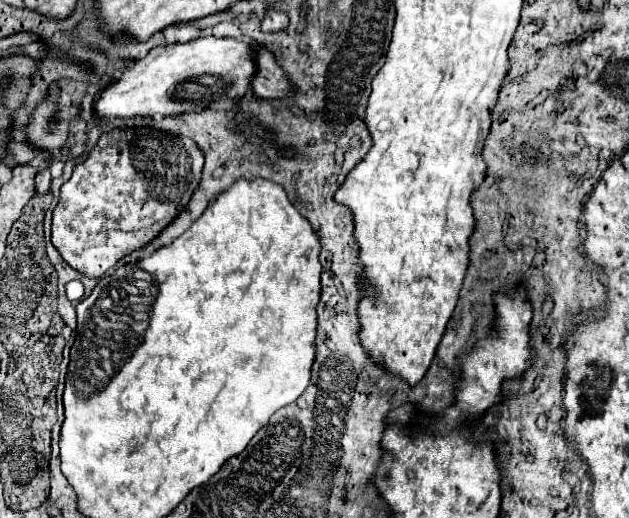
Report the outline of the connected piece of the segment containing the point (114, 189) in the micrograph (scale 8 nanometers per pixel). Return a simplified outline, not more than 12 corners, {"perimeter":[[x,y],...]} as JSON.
{"perimeter":[[103,134],[61,186],[53,246],[103,276],[177,218],[203,154]]}

